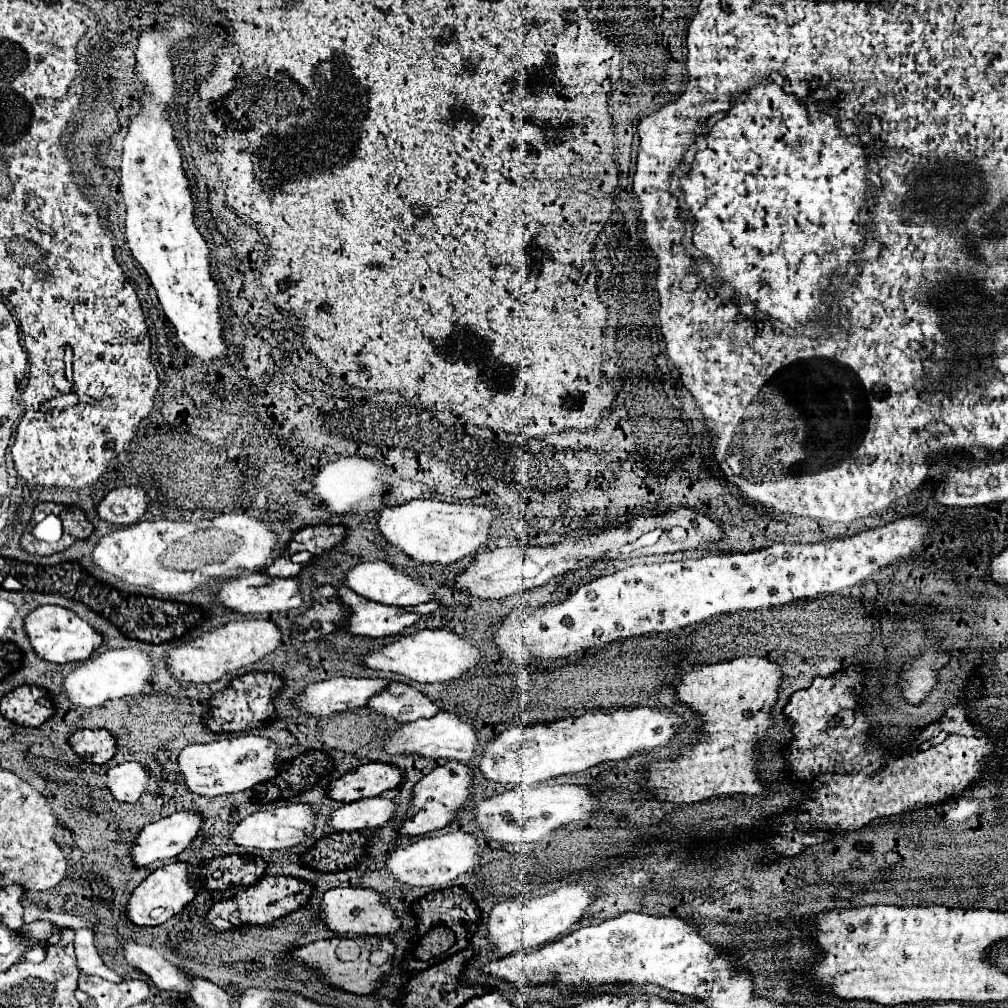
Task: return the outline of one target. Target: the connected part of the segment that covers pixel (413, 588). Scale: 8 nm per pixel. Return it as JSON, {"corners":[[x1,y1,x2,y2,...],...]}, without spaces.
{"corners":[[361,562,355,564,345,572,345,584,361,594,363,598,369,598,373,602,389,604,389,606,417,606,423,602,429,602,429,588,421,584,415,576,407,574,405,570,397,570,387,562]]}

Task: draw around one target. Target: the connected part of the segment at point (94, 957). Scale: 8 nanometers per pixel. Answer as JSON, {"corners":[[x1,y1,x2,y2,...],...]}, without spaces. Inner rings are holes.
{"corners":[[73,928,75,930,75,954,77,954,77,966,85,974,95,974,105,980,119,983,122,977,115,970,107,968,93,944,93,930,89,928]]}

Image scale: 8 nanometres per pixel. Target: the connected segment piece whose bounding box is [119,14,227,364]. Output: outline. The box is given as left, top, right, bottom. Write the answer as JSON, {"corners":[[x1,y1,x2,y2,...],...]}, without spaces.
{"corners":[[155,14,153,18,155,22,145,26,139,38,137,80,143,82,143,94,139,98,141,110,131,120,129,132,123,140,119,206,125,212,119,214,125,214,127,246,149,276,167,316,173,316,169,322,175,326,177,338,185,344,187,352,213,364,215,360,227,360,227,346,221,334,223,322,219,316,221,296,219,286,209,278,209,248,193,220,195,214,189,180,183,172,181,152,175,144,173,124,169,120,169,104,173,104,177,94,171,48,177,42,187,40,195,32,195,26,177,16]]}

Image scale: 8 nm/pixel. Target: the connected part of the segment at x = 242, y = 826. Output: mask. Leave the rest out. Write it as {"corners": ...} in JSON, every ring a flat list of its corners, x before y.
{"corners":[[285,804,285,806,275,806,257,814,251,814,243,818,231,832,229,838,237,846,245,848,261,848,261,850,283,850,297,846,311,834,311,826,315,822,315,812,307,804]]}

